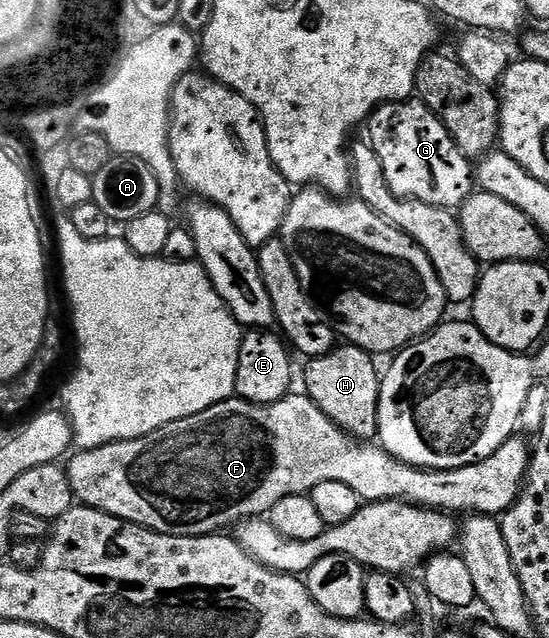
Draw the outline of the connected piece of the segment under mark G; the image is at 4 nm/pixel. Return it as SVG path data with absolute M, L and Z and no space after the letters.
M410 98L396 104L383 104L379 108L374 108L372 115L368 117L368 124L368 143L373 145L375 154L383 166L387 186L391 186L396 196L427 202L431 206L457 210L474 191L475 168L470 157L463 155L459 146L455 146L451 134L445 129L437 113L421 103L420 99Z

